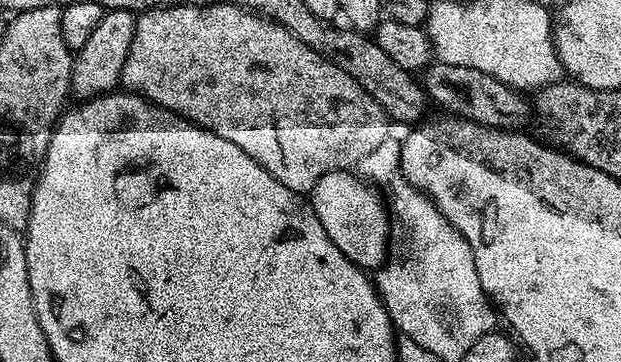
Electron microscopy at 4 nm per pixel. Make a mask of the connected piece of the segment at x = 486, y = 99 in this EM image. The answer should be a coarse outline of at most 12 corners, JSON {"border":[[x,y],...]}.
{"border":[[436,61],[425,94],[441,110],[492,129],[534,117],[521,90]]}

